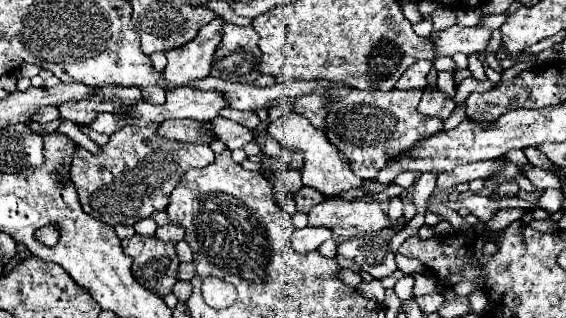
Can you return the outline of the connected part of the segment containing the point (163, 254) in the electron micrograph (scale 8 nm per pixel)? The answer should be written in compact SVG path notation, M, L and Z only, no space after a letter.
M133 235L121 241L123 251L133 259L135 279L149 291L165 297L177 283L179 259L175 253L175 243L159 241L157 237Z

